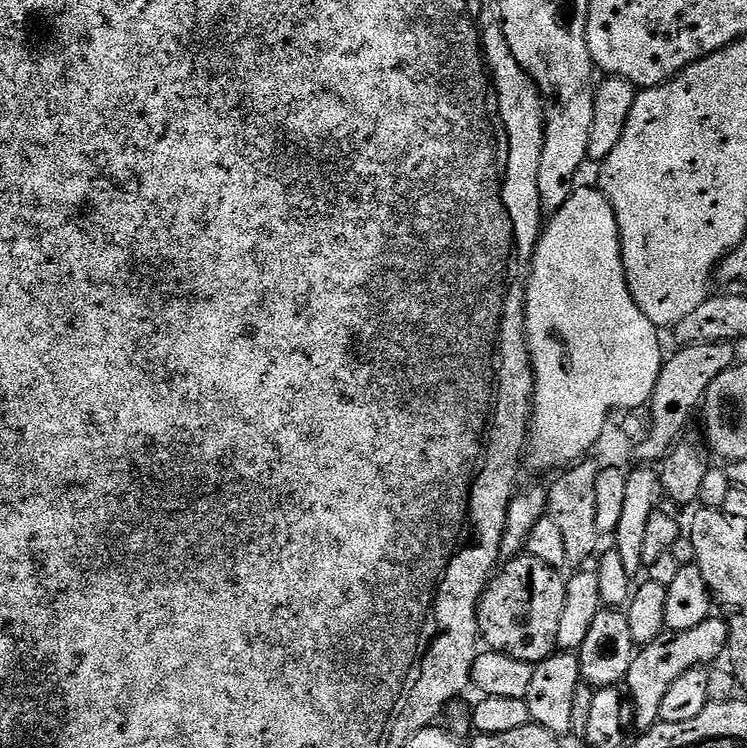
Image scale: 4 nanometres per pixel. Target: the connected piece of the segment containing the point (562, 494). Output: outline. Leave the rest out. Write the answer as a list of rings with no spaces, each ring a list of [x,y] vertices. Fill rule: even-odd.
[[[585,458],[571,466],[565,467],[552,485],[547,485],[548,511],[547,515],[554,518],[554,523],[560,528],[566,545],[566,558],[569,565],[584,566],[596,552],[596,547],[602,543],[596,520],[596,485],[601,465],[595,464],[592,458]]]

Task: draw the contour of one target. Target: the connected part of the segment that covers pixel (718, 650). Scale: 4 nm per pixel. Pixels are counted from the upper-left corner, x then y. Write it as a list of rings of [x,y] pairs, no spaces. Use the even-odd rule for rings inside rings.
[[[710,618],[698,626],[685,632],[665,631],[654,642],[643,645],[632,658],[632,665],[628,671],[626,687],[630,704],[636,707],[636,724],[640,730],[653,728],[660,720],[660,707],[662,698],[666,698],[666,690],[682,678],[692,668],[703,669],[704,664],[716,660],[725,655],[728,647],[728,627],[723,619]],[[632,695],[632,700],[631,696]]]

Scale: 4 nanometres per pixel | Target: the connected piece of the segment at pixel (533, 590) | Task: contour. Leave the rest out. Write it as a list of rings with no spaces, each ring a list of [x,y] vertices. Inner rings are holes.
[[[527,554],[516,556],[506,564],[489,579],[487,588],[480,595],[476,627],[491,651],[535,666],[557,651],[558,626],[566,602],[566,580],[557,569]]]

